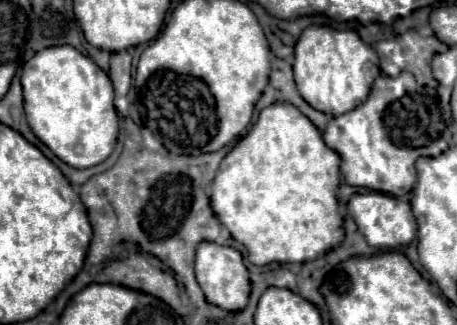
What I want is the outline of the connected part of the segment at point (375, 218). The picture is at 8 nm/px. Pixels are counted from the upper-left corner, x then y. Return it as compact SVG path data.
M368 192L368 194L354 194L348 202L348 214L358 224L358 230L364 234L366 242L376 248L396 248L406 246L416 236L416 220L408 202L402 202L394 196L382 192Z

